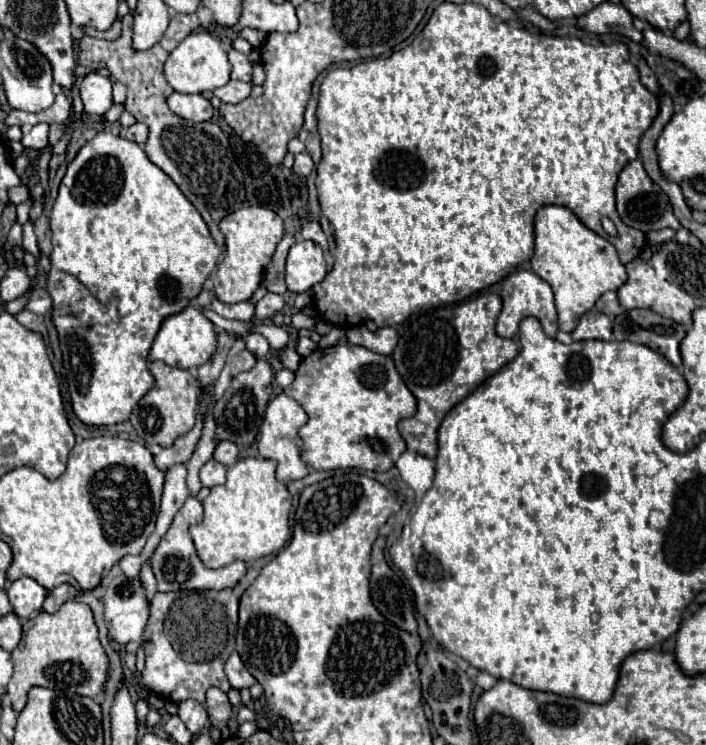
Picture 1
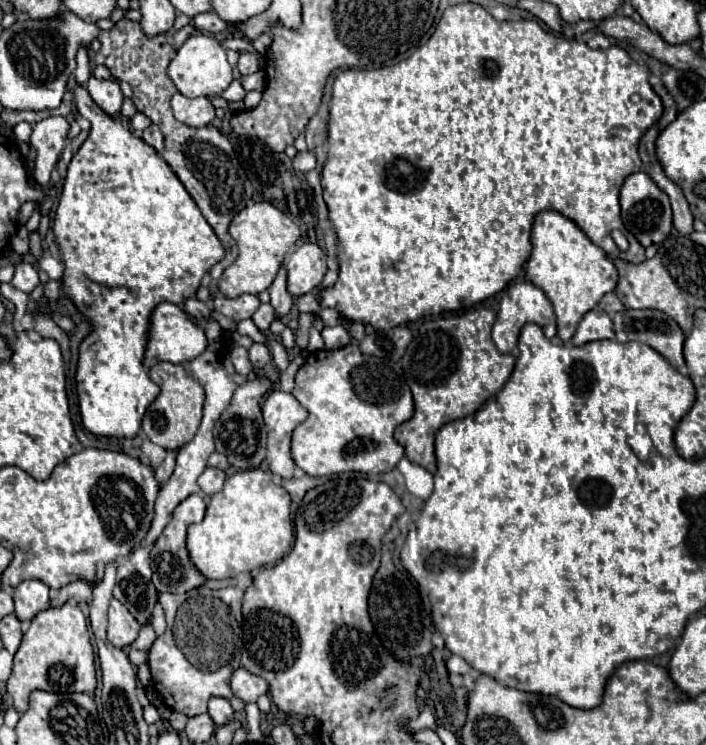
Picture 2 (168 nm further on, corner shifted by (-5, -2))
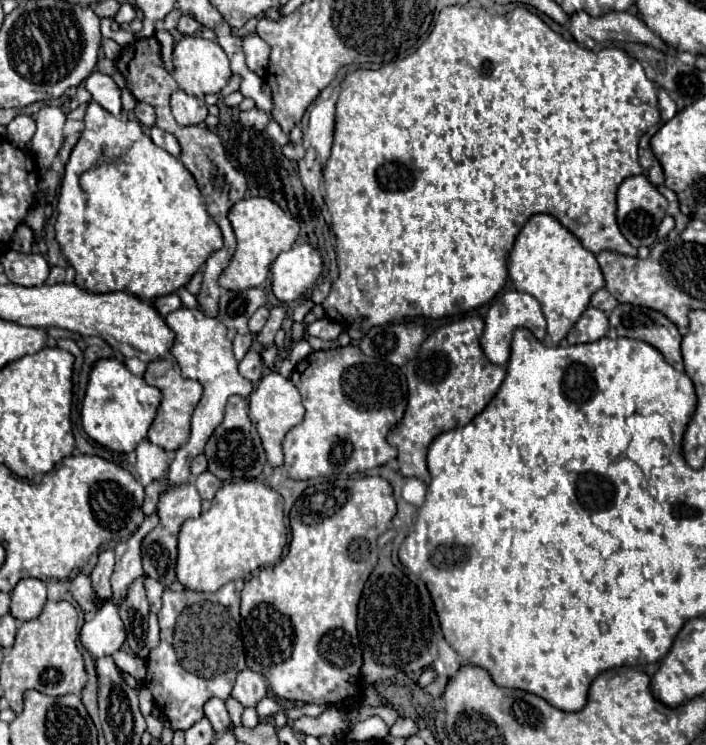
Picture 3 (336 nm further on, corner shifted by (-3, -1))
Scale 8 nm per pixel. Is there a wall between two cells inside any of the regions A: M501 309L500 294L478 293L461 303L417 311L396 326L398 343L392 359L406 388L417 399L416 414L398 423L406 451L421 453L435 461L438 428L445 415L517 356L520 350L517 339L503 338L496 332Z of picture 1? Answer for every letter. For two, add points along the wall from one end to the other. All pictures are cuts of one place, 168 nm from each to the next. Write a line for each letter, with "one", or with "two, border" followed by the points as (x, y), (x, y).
A: one

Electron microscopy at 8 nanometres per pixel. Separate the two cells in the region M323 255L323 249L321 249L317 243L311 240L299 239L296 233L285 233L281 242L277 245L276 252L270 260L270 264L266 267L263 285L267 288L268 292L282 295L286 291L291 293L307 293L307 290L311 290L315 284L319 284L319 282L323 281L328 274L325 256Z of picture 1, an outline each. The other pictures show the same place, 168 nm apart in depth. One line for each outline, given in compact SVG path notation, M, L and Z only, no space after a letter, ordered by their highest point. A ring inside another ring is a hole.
M285 233L283 239L277 245L276 252L267 265L264 273L263 285L268 292L284 294L288 291L286 286L286 261L289 250L299 240L296 233Z
M299 239L289 250L286 261L286 286L291 293L307 293L323 281L327 264L323 249L311 240Z

